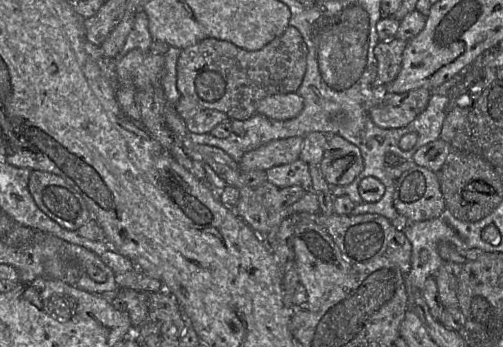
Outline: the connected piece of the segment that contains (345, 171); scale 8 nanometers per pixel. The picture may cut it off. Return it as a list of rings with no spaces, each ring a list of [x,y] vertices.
[[[328,135],[318,167],[329,185],[347,186],[363,171],[364,160],[357,146],[339,135]]]

